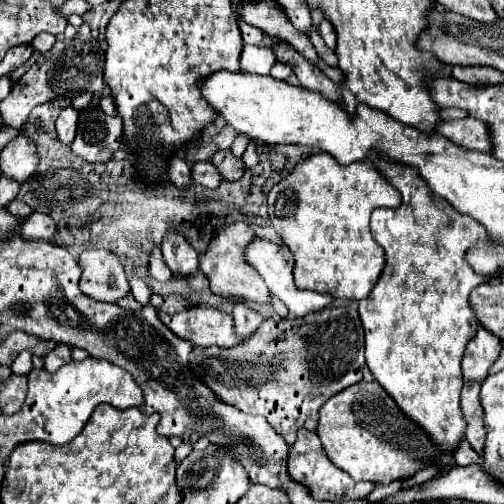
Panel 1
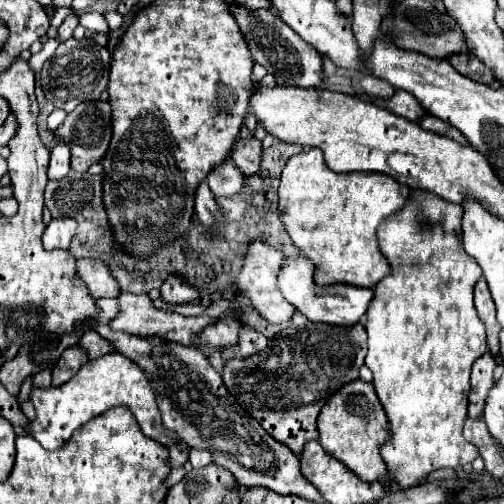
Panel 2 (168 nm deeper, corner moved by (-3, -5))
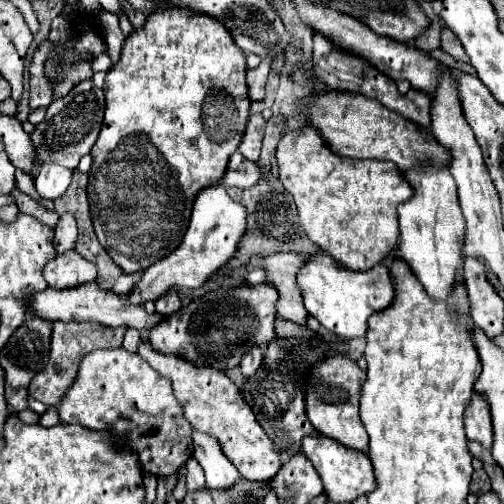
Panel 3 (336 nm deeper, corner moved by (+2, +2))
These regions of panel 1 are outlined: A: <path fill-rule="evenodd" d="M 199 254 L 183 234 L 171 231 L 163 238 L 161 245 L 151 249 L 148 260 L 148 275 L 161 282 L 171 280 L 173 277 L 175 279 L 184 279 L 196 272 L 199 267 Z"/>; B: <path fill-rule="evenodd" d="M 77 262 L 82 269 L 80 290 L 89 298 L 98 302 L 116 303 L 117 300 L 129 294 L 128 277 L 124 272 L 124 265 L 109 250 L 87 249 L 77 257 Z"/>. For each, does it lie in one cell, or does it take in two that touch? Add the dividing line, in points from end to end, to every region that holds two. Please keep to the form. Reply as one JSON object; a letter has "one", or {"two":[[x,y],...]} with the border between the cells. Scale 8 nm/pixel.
{"A":{"two":[[160,245],[162,259],[174,276]]},"B":"one"}

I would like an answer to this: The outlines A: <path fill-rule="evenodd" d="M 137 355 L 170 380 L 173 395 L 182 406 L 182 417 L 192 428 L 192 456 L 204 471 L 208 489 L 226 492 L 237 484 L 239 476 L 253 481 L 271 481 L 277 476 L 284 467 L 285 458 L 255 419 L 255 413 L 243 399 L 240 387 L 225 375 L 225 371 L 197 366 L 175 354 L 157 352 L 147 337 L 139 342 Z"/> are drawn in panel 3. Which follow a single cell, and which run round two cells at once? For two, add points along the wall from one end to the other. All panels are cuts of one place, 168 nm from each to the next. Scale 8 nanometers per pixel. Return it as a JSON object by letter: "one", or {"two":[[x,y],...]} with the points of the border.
{"A":{"two":[[192,431],[203,431],[211,435],[216,440],[222,453],[240,475]]}}

